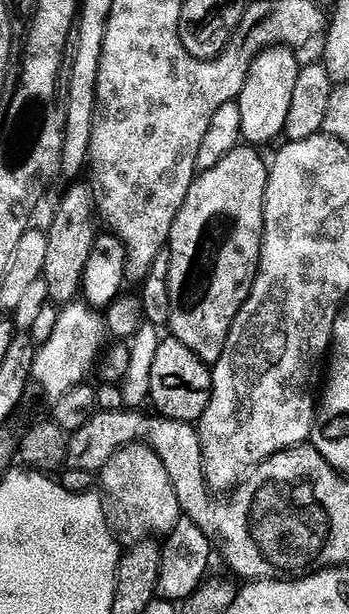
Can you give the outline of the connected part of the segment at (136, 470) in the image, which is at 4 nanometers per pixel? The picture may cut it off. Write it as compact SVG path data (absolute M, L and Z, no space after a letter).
M143 442L119 448L108 465L102 467L100 491L104 496L106 520L110 530L126 549L147 540L157 540L157 535L169 536L184 515L178 504L172 477L168 477L168 469L164 469L164 461L160 461L157 453Z

